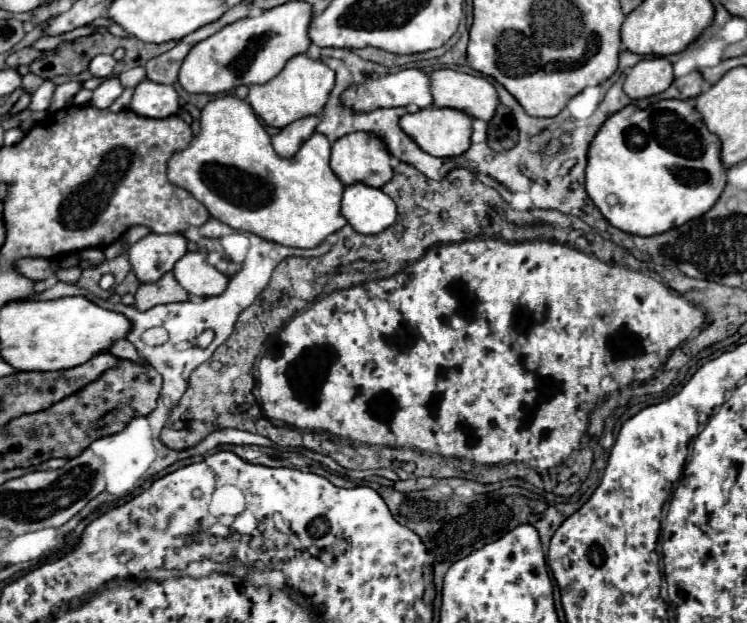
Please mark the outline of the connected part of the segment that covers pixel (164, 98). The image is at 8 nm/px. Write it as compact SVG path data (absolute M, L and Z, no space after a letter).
M145 80L135 88L129 108L147 118L167 118L177 114L179 98L173 86Z

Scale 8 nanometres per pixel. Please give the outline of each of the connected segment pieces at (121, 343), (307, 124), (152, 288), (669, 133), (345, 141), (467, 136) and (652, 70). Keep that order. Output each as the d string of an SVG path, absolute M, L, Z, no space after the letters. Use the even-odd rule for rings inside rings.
M117 340L115 344L111 344L109 352L115 356L115 358L127 358L127 360L133 360L133 362L145 362L139 352L135 350L133 344L129 344L129 340Z
M305 116L305 118L295 120L293 124L285 126L279 134L275 134L271 138L275 152L281 158L291 158L301 148L301 144L315 132L319 122L321 122L319 116Z
M173 272L163 274L157 282L141 284L135 292L135 308L139 312L145 312L157 304L169 304L169 302L183 302L189 294L179 286Z
M661 100L661 102L655 102L651 104L649 108L641 110L637 108L635 104L629 104L625 106L623 110L611 114L603 124L601 128L597 130L597 134L593 136L591 144L589 144L589 150L587 150L587 168L585 168L585 188L587 188L587 194L589 198L593 200L593 204L601 210L601 214L619 230L627 232L627 234L637 234L637 236L655 236L655 234L661 234L673 226L681 226L693 218L699 218L703 216L715 202L717 198L721 196L723 188L727 184L727 178L725 178L725 166L721 162L721 142L717 136L709 134L705 128L703 128L703 118L701 114L695 110L695 106L691 104L691 100ZM609 194L615 194L619 198L619 202L615 206L609 206L607 204L607 196Z
M351 132L333 142L331 150L331 170L339 176L339 180L349 186L355 182L363 182L375 188L381 188L393 178L393 168L391 168L391 158L389 152L383 144L383 140L377 134L369 132Z
M423 108L415 114L405 114L401 118L401 128L413 138L417 140L417 144L439 158L451 158L451 156L459 156L463 154L469 146L471 146L471 132L473 132L473 118L467 116L461 110L455 108Z
M667 58L639 60L625 78L623 90L631 100L649 98L667 90L673 82L673 64Z

